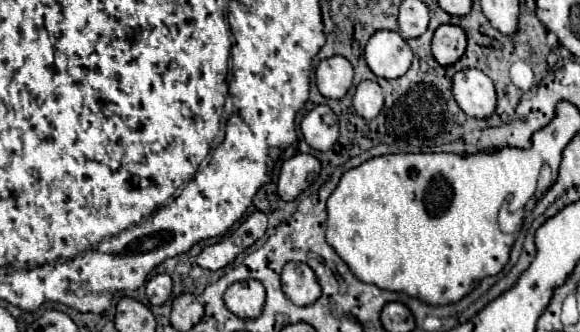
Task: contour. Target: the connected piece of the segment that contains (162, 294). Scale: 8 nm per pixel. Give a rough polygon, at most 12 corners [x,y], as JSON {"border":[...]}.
{"border":[[155,275],[145,295],[151,305],[163,305],[171,295],[171,277]]}

